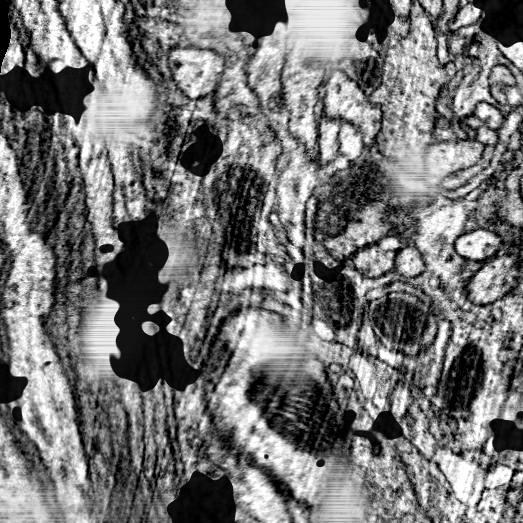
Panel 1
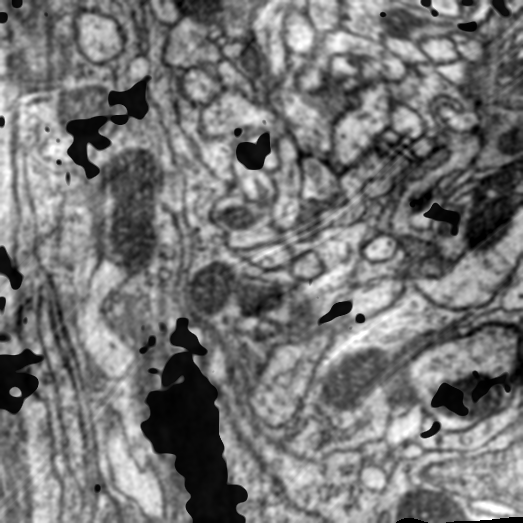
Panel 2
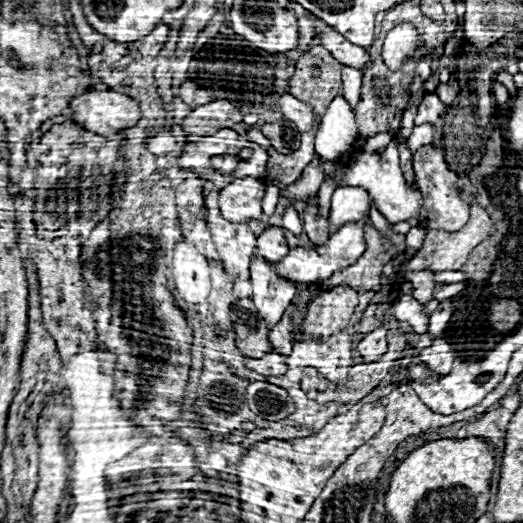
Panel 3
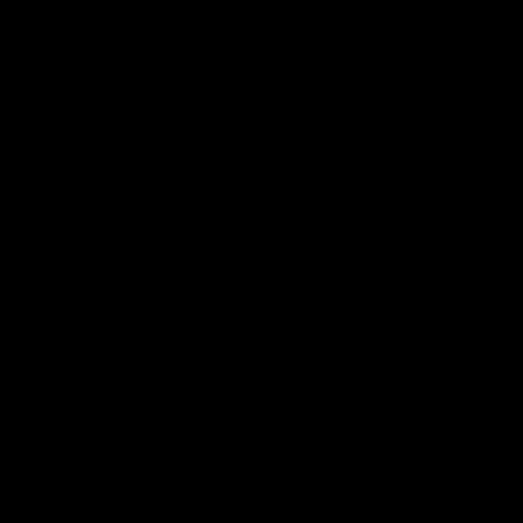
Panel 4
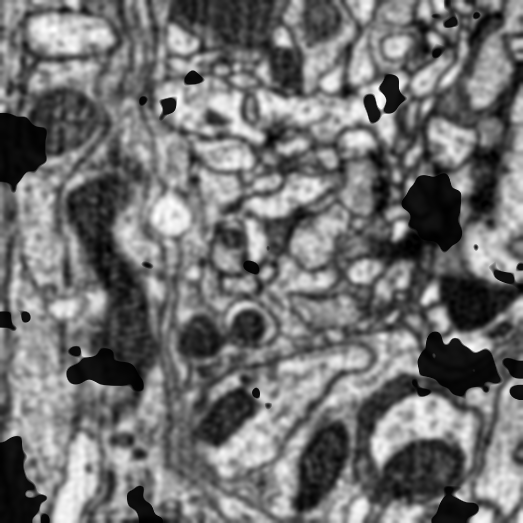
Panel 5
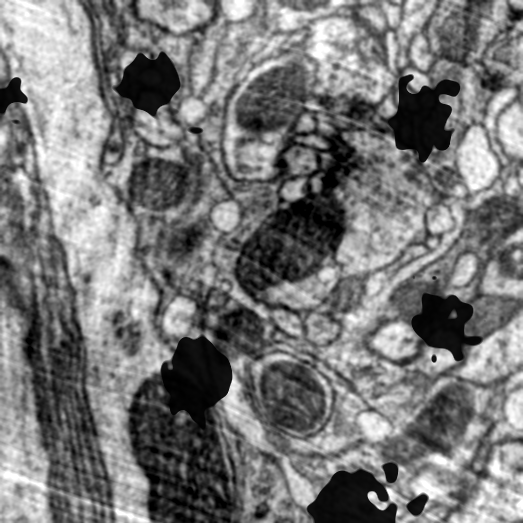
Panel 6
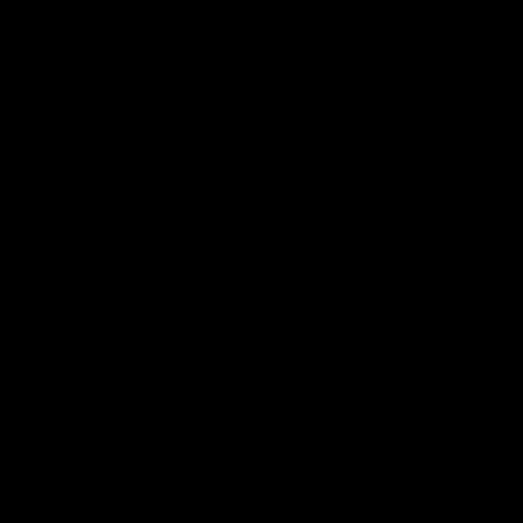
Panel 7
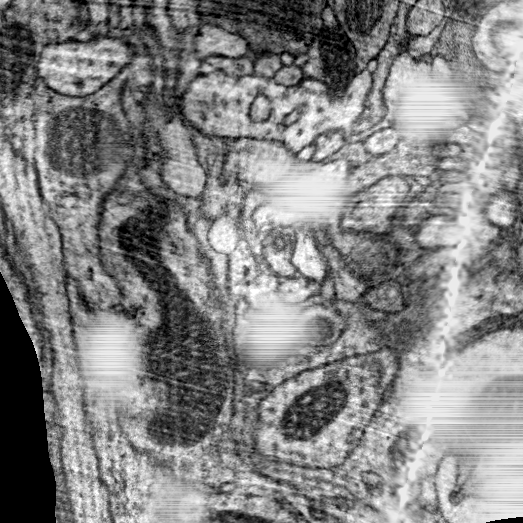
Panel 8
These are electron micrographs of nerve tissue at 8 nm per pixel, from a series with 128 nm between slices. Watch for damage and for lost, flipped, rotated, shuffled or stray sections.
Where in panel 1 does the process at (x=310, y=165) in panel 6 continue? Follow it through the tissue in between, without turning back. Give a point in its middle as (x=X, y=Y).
(x=341, y=98)

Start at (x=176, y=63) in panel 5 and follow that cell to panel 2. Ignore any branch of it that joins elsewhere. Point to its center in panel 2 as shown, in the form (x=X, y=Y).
(x=187, y=47)

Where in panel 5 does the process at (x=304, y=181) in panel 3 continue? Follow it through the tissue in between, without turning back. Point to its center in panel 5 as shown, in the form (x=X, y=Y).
(x=294, y=142)

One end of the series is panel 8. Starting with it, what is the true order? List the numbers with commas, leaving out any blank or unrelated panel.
8, 5, 3, 2, 1, 6

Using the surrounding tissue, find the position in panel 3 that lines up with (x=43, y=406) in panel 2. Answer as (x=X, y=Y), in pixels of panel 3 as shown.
(x=16, y=488)

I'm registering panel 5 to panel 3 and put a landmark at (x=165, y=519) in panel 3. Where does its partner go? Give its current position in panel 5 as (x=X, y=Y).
(x=157, y=461)

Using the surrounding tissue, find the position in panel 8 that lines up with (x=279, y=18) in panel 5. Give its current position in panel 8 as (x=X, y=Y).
(x=330, y=5)

